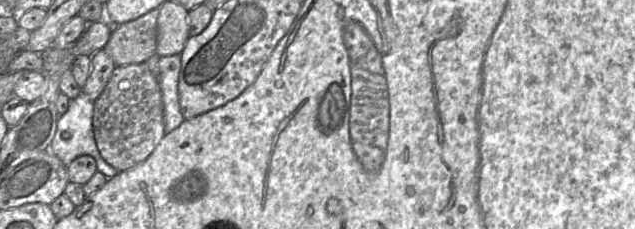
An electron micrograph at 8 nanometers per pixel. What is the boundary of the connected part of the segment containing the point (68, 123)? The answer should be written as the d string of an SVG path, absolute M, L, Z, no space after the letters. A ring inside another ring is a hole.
M82 92L70 100L68 110L58 118L57 129L49 150L66 167L75 158L89 155L95 159L97 171L111 178L119 171L109 165L98 151L92 127L93 109L94 101ZM63 132L69 133L67 139L63 138Z

